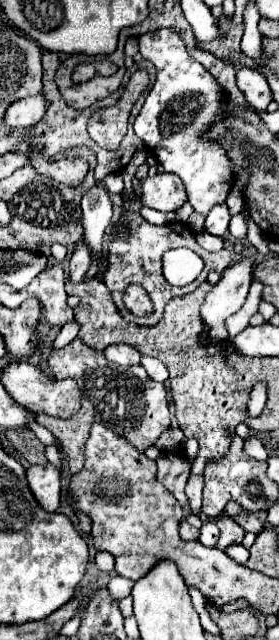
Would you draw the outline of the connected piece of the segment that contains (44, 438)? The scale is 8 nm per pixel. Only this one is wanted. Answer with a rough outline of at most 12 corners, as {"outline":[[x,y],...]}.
{"outline":[[27,410],[27,426],[45,445],[54,444],[61,452],[59,440],[35,422],[35,414]]}

